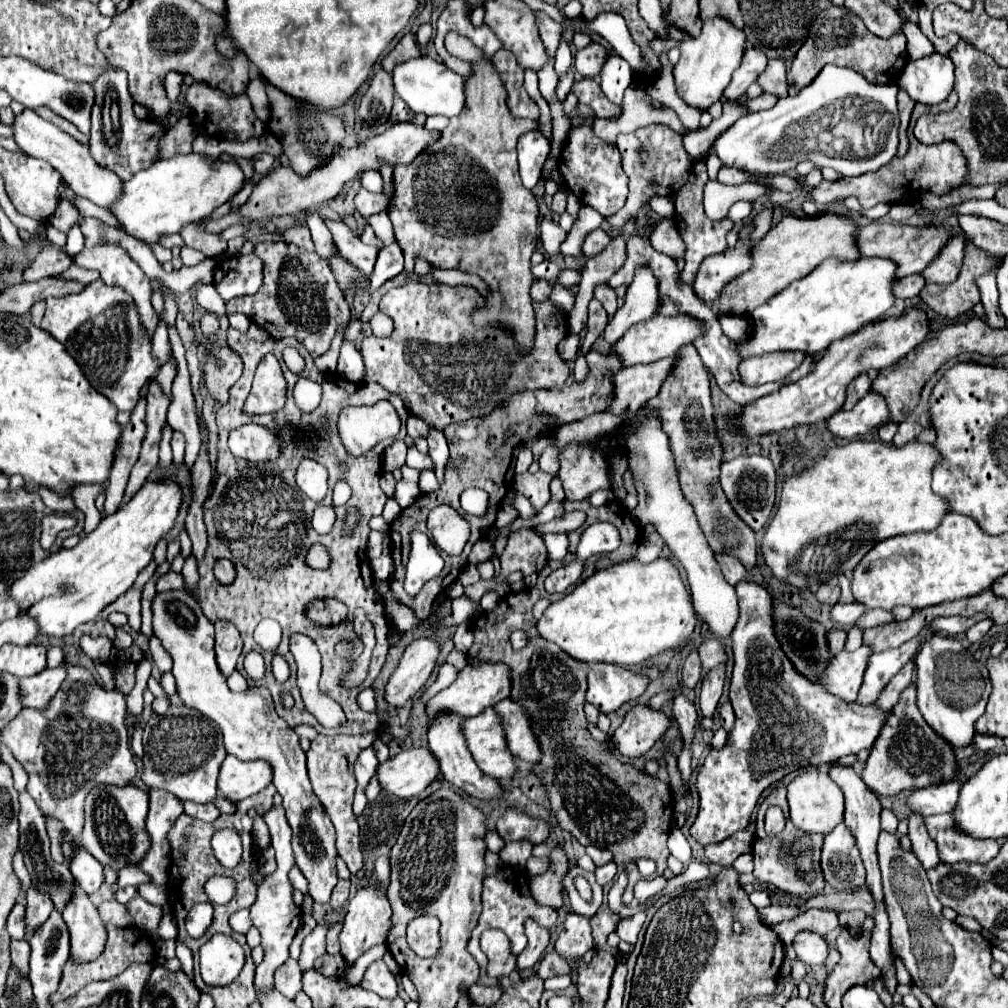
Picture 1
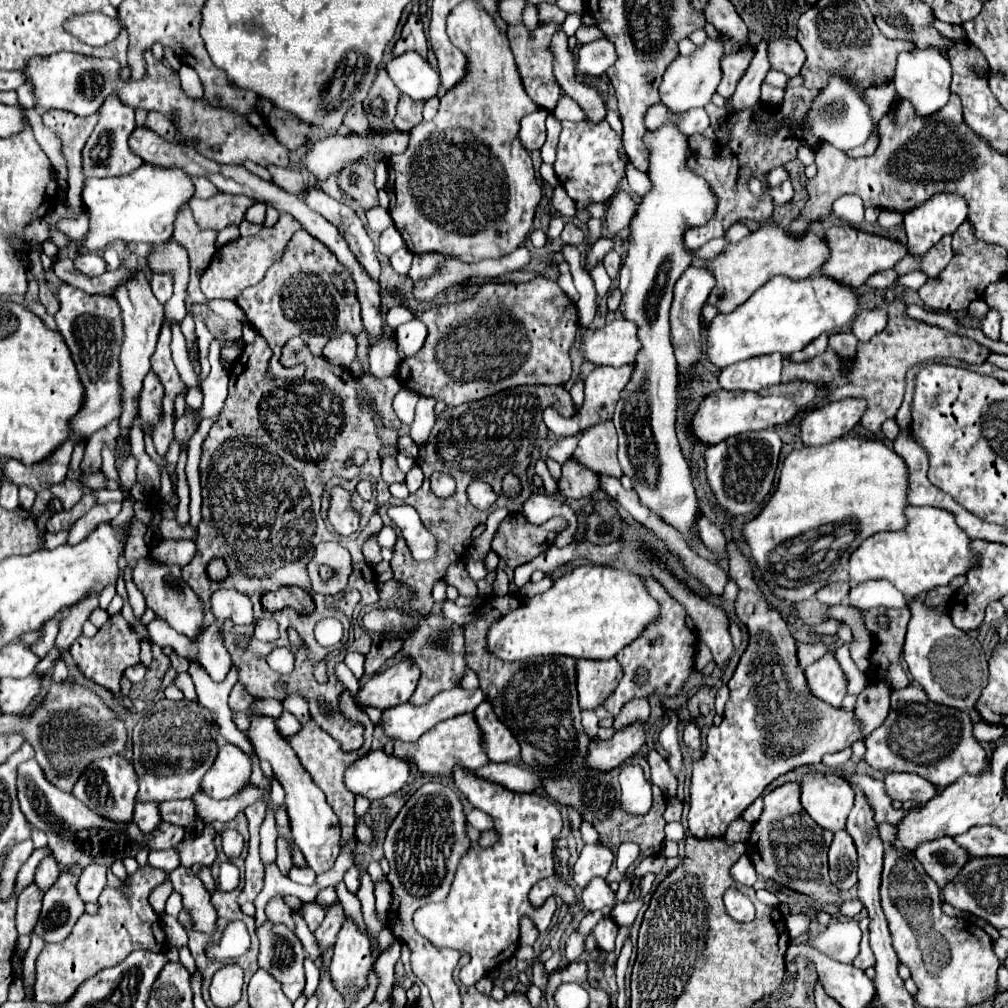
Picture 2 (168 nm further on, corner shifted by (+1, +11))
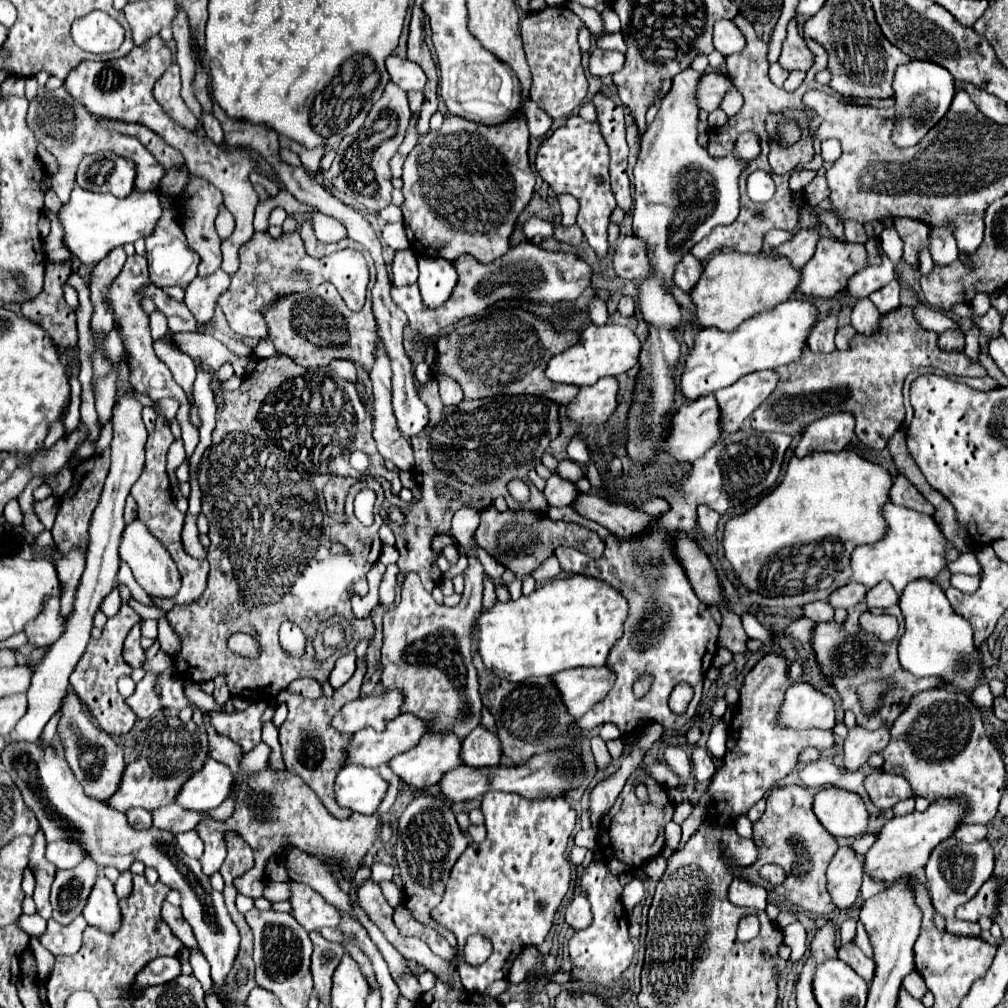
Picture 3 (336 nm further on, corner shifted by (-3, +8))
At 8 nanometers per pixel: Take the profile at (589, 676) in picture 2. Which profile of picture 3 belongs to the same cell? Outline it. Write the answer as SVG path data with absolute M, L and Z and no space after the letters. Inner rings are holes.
M577 667L553 675L555 685L563 695L563 703L577 719L585 715L595 703L607 697L615 683L611 667Z

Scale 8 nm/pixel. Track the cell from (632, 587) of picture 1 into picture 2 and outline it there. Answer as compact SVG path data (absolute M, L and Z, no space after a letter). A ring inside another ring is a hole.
M577 566L565 572L553 582L553 586L535 598L523 600L515 610L495 620L487 632L487 652L503 662L529 660L533 656L571 656L571 658L591 658L591 660L609 660L623 646L631 644L639 632L659 616L657 600L653 600L643 588L639 574L625 568L609 566Z

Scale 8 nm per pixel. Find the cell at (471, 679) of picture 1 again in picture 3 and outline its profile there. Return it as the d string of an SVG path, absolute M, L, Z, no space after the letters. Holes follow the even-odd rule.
M401 713L387 723L385 731L371 731L371 727L357 731L351 739L347 751L347 763L361 763L367 767L379 767L385 761L391 761L395 755L415 747L421 735L429 733L431 727L415 715Z

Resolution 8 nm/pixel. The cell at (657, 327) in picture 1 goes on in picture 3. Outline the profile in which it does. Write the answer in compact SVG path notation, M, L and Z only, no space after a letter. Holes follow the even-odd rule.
M589 325L581 333L579 341L573 347L569 347L563 353L551 357L551 361L547 365L547 377L551 381L555 381L555 383L575 383L579 387L593 385L601 377L607 377L607 375L617 377L617 375L627 373L629 369L633 369L637 365L639 349L641 349L641 343L639 343L637 335L629 327L621 327L621 325L605 325L605 327Z

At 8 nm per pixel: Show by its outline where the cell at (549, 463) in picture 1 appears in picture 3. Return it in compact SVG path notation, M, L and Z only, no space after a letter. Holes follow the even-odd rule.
M603 377L591 387L581 387L579 395L567 405L567 415L581 425L601 425L617 409L619 381L615 377Z

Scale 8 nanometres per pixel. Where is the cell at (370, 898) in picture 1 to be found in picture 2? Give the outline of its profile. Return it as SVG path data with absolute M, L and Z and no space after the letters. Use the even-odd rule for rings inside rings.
M351 918L343 922L333 948L333 960L329 966L335 990L347 1004L353 1004L363 988L367 988L367 976L371 972L373 958L369 940L361 936Z

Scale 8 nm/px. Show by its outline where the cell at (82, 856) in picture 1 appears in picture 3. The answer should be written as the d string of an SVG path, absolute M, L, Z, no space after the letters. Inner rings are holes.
M99 873L95 879L95 887L91 889L91 895L87 899L83 917L89 925L95 925L105 933L115 933L121 925L121 913L113 883L103 873Z

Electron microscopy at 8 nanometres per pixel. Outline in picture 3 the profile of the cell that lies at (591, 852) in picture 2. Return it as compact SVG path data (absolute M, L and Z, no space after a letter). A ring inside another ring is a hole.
M593 859L581 873L579 881L585 897L591 903L593 921L587 929L577 931L569 941L569 955L571 955L571 979L595 981L599 986L612 988L615 981L621 981L623 971L629 967L633 957L633 943L627 933L627 915L621 905L621 883L613 877L607 865L599 859Z

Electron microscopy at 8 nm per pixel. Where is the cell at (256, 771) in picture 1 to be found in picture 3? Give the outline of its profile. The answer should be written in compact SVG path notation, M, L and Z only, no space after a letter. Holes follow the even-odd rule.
M207 759L203 769L183 785L177 803L193 811L215 809L229 797L231 785L231 769L215 759Z

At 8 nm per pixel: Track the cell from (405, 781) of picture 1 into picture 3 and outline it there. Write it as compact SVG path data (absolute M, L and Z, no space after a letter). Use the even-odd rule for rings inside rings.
M359 763L343 767L335 779L337 803L363 815L373 815L377 811L387 787L389 783L381 779L375 767L359 767Z

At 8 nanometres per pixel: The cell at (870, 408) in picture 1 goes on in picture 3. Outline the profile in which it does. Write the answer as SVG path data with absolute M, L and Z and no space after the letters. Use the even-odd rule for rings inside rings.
M851 413L827 415L817 419L803 431L803 437L795 449L797 457L811 455L815 451L841 451L849 445L855 429L855 417Z

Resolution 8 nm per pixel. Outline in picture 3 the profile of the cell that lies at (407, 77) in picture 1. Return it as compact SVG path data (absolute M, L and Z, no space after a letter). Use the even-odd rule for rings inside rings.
M389 55L385 63L391 81L397 83L403 91L421 91L425 87L427 77L417 63L409 59L399 59L397 55Z

